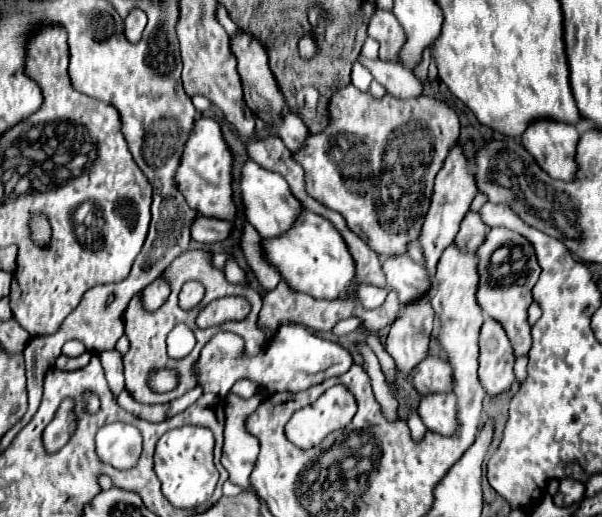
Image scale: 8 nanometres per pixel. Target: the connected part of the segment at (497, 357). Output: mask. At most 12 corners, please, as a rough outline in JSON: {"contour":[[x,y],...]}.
{"contour":[[499,322],[481,328],[479,380],[487,394],[515,382],[513,346]]}

